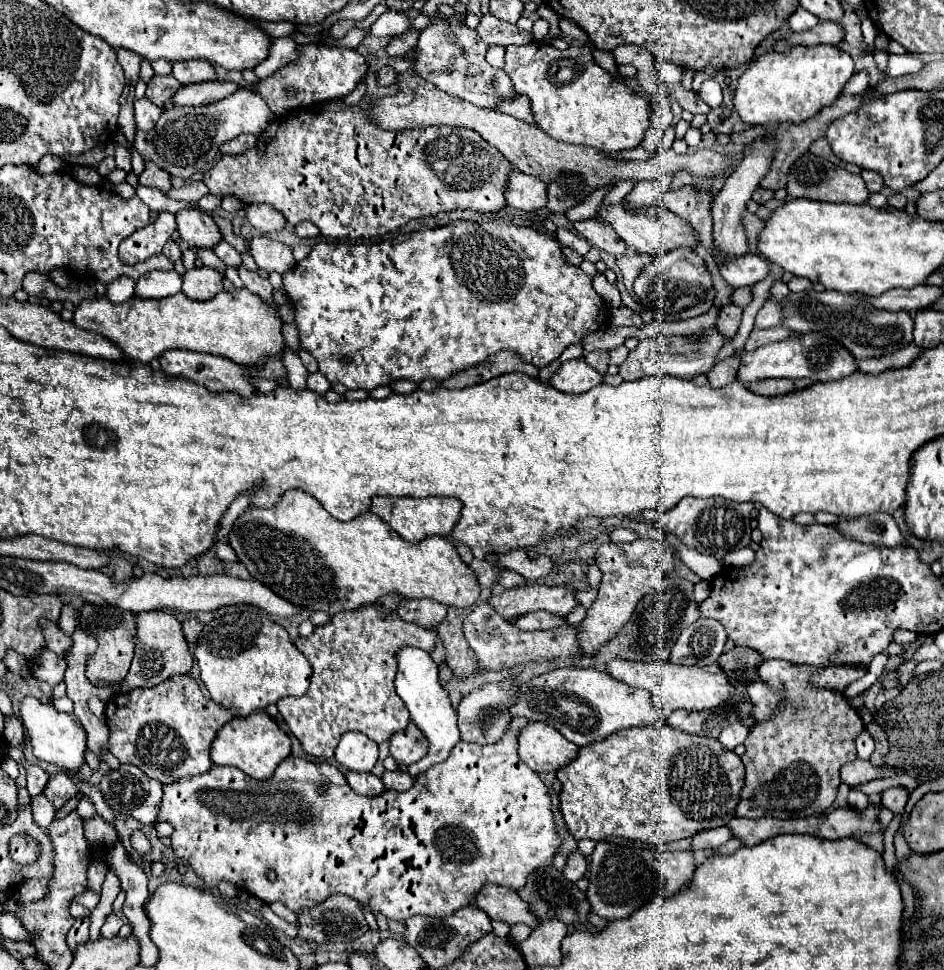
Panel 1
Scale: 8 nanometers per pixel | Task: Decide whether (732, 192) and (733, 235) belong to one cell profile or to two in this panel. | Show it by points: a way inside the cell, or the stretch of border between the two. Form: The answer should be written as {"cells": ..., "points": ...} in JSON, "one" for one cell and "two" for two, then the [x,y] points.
{"cells":"one","points":[[733,215]]}

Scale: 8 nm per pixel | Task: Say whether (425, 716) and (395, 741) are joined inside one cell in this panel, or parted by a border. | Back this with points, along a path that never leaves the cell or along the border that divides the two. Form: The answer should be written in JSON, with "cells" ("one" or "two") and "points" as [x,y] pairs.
{"cells":"two","points":[[407,767],[410,764],[419,762],[426,755],[429,746],[428,741],[425,739],[424,733],[416,726],[416,724],[414,724],[411,721]]}

